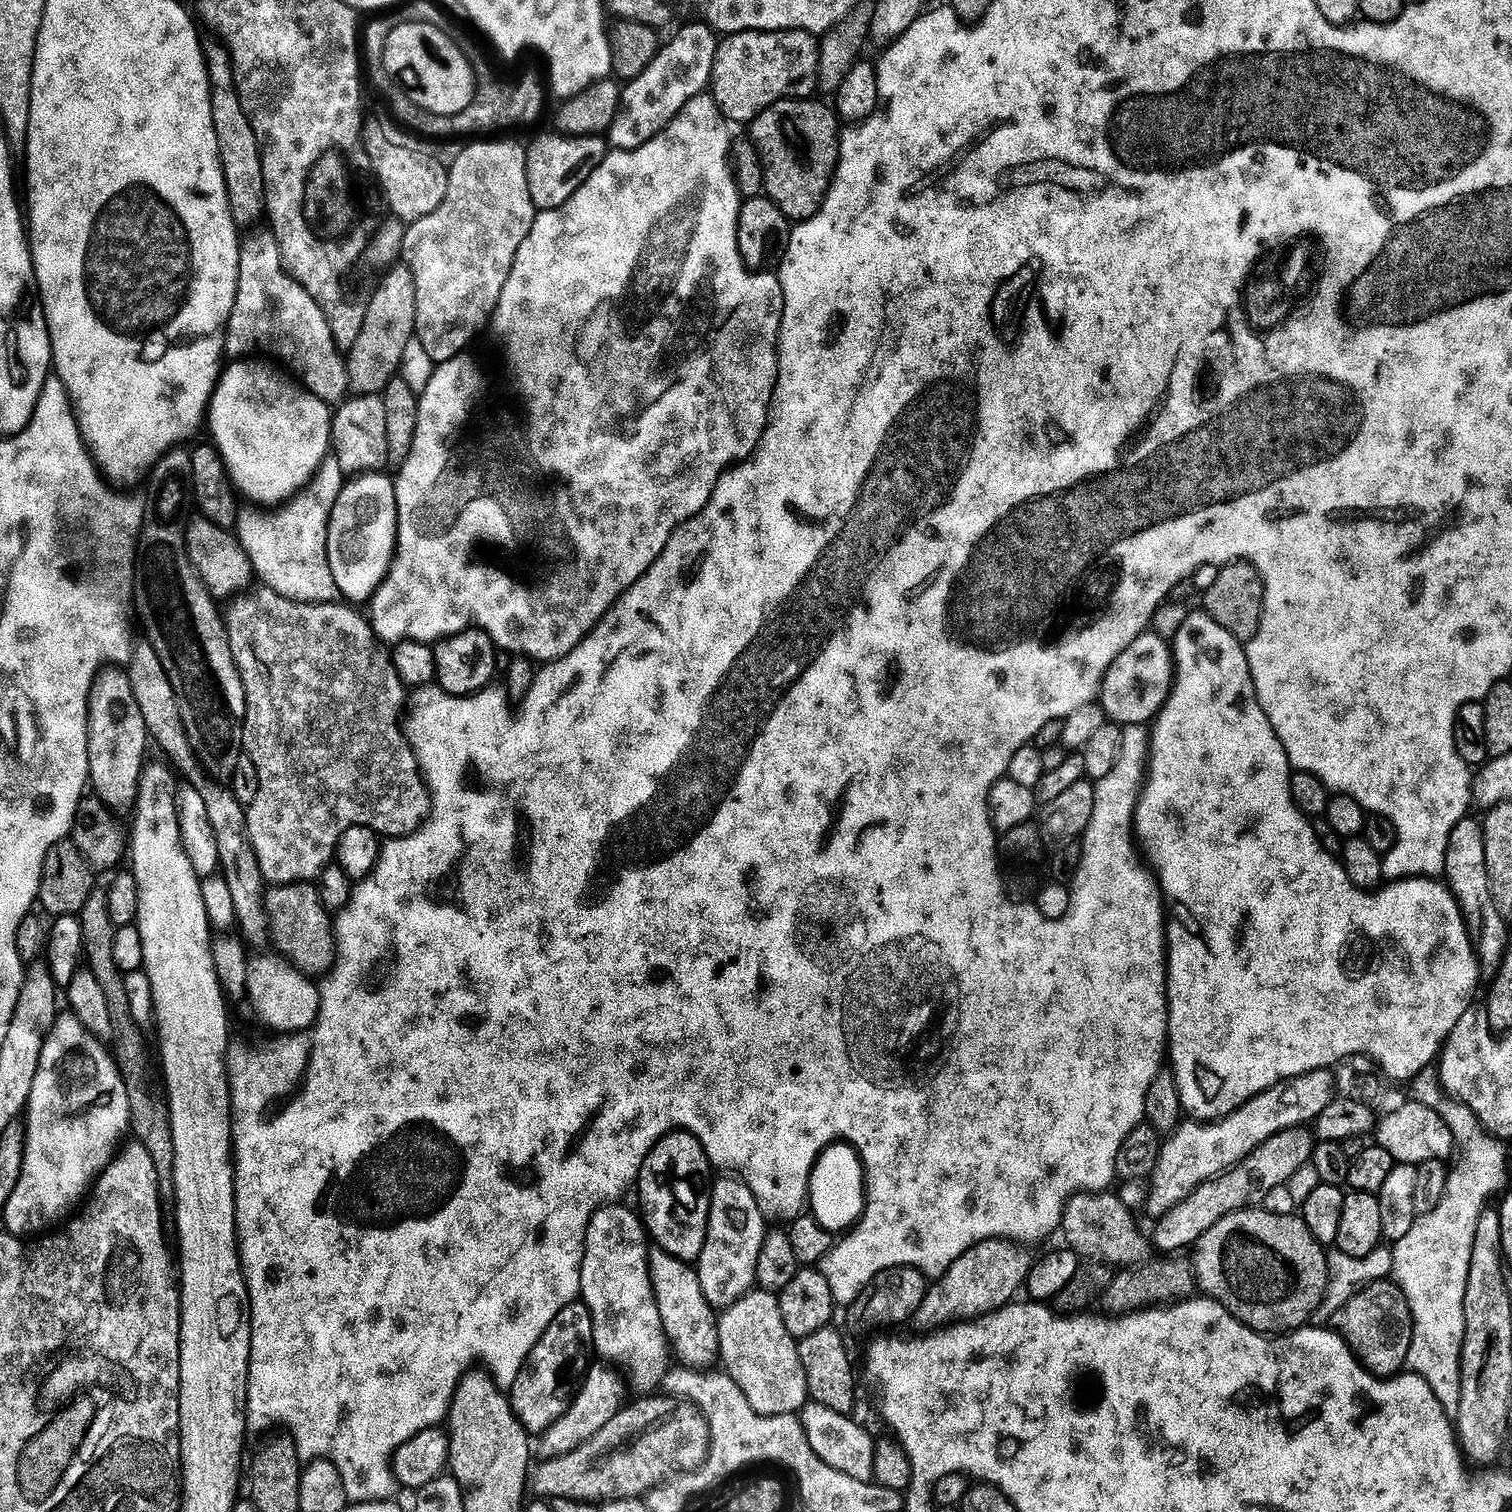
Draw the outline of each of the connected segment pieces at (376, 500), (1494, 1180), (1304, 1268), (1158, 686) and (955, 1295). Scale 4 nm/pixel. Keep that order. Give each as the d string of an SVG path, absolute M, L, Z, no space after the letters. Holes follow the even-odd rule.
M384 492L377 496L368 496L361 502L364 511L364 532L368 536L344 536L348 532L348 520L344 517L343 507L337 506L332 510L332 517L328 523L328 561L330 570L334 574L339 595L345 601L371 601L380 583L388 577L388 569L392 566L392 558L396 554L396 513L393 501Z
M1460 1103L1449 1106L1443 1111L1443 1118L1448 1123L1452 1136L1458 1136L1454 1141L1456 1154L1464 1154L1464 1174L1448 1174L1447 1190L1439 1206L1432 1213L1419 1217L1412 1225L1410 1234L1395 1241L1391 1249L1393 1254L1393 1273L1395 1283L1406 1294L1408 1305L1412 1311L1412 1345L1408 1355L1407 1367L1415 1375L1420 1376L1436 1392L1445 1412L1454 1414L1459 1409L1461 1384L1461 1356L1463 1354L1464 1335L1466 1334L1466 1310L1464 1299L1467 1296L1468 1279L1471 1274L1472 1251L1475 1246L1476 1227L1480 1212L1489 1202L1490 1194L1499 1190L1506 1176L1506 1146L1486 1134L1480 1124L1479 1115L1468 1105ZM1434 1296L1446 1299L1438 1302Z
M1249 1206L1240 1209L1239 1212L1232 1212L1226 1218L1218 1221L1213 1228L1206 1230L1206 1238L1200 1238L1202 1246L1204 1246L1204 1260L1208 1260L1208 1256L1214 1256L1214 1262L1218 1260L1218 1250L1224 1244L1226 1236L1234 1230L1246 1230L1246 1232L1254 1232L1260 1238L1264 1238L1268 1244L1272 1244L1276 1250L1280 1250L1284 1256L1288 1256L1290 1260L1294 1260L1296 1268L1300 1270L1300 1278L1296 1280L1294 1286L1302 1286L1304 1294L1302 1300L1306 1302L1306 1296L1310 1290L1314 1290L1316 1298L1323 1298L1323 1292L1327 1288L1330 1258L1328 1258L1325 1245L1319 1244L1314 1238L1314 1234L1310 1234L1310 1230L1306 1226L1306 1222L1299 1215L1283 1216L1282 1214L1274 1214L1269 1212L1263 1206Z
M1155 630L1142 633L1111 664L1104 673L1102 687L1098 693L1099 703L1104 706L1104 715L1109 721L1117 720L1120 726L1130 724L1147 725L1155 721L1174 683L1174 652Z
M990 1239L976 1244L966 1254L959 1256L950 1265L952 1274L944 1278L944 1284L930 1292L930 1298L918 1316L920 1326L928 1328L940 1324L956 1312L971 1314L972 1317L985 1315L988 1311L995 1311L1011 1303L1018 1288L1023 1287L1032 1265L1031 1258L1023 1252L1021 1247L1011 1241Z

